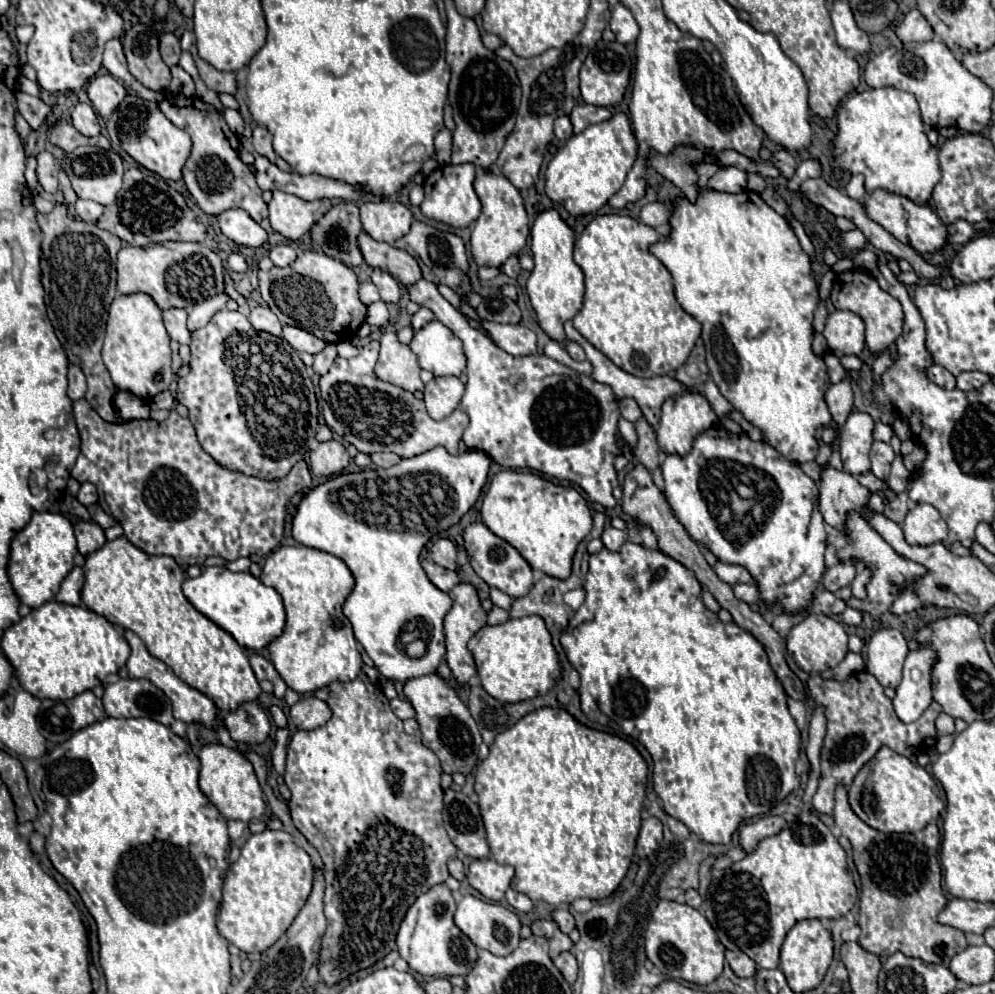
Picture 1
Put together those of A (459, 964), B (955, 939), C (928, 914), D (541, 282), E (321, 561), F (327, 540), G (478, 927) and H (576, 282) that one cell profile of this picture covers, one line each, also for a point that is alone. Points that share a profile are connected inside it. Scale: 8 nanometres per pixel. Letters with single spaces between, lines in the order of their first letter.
A
B C
D H
E
F
G

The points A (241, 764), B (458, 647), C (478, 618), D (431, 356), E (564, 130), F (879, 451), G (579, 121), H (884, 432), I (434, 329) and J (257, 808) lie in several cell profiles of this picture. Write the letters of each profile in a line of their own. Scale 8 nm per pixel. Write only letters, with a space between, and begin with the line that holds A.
A J
B C
D I
E
F
G
H

